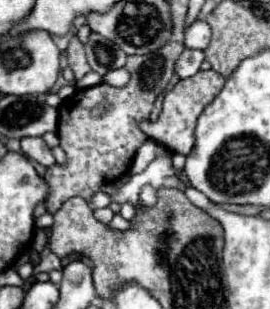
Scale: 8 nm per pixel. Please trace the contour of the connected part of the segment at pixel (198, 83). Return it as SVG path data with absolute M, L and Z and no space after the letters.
M212 69L198 71L194 77L178 81L176 87L166 93L160 117L154 123L140 123L140 129L150 139L154 139L158 143L164 143L170 151L188 155L194 147L194 127L198 123L198 115L214 101L218 91L222 91L224 83L226 83L226 79L222 75L218 75L216 71L212 71Z

